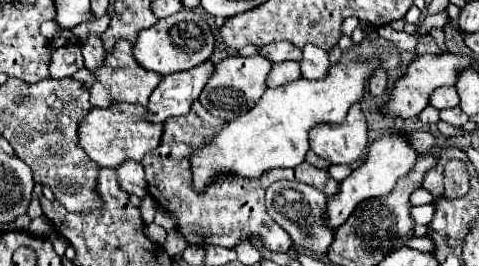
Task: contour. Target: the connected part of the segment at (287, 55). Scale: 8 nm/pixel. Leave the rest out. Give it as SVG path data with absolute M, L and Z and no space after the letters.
M287 42L265 44L263 48L259 48L259 54L265 56L273 64L279 64L285 60L301 60L301 50L295 48L293 44L287 44Z

